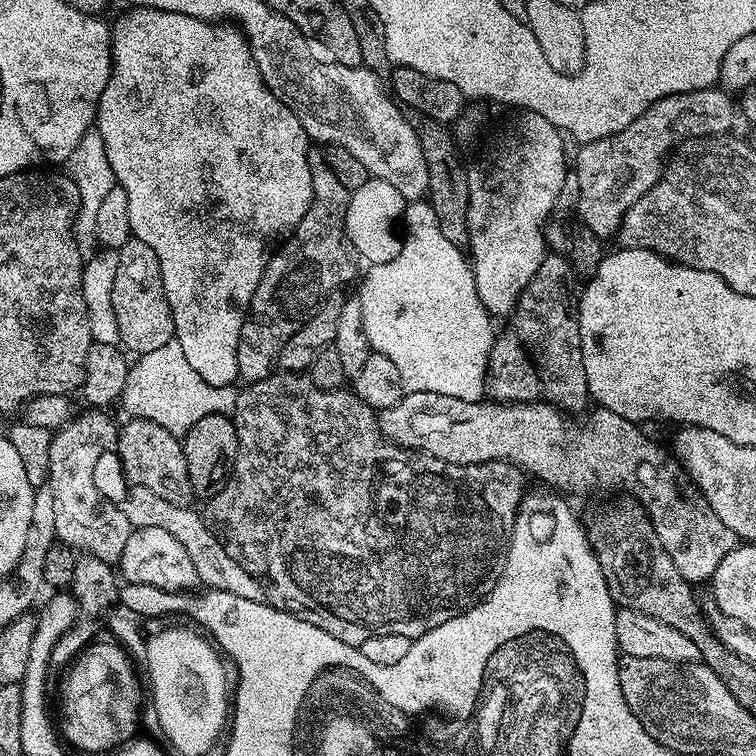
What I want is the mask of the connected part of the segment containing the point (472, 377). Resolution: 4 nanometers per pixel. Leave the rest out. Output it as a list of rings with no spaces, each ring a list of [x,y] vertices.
[[[427,199],[411,201],[405,207],[402,224],[405,229],[408,227],[408,233],[403,233],[398,258],[385,264],[371,265],[358,293],[368,347],[372,352],[381,352],[394,362],[394,366],[398,366],[398,374],[409,392],[483,401],[488,379],[488,355],[494,339],[494,320],[480,306],[469,257],[460,253],[463,252],[461,245],[450,242],[450,238],[442,234],[442,226]]]

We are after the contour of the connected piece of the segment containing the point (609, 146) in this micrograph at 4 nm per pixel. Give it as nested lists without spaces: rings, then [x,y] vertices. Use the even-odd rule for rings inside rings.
[[[713,86],[711,88],[703,88],[702,90],[690,90],[689,92],[683,92],[682,94],[670,94],[664,96],[658,102],[654,102],[648,109],[641,114],[638,118],[634,118],[634,122],[630,122],[630,126],[626,126],[622,130],[618,130],[614,134],[610,134],[606,138],[598,138],[597,140],[589,140],[583,145],[584,148],[576,156],[576,168],[574,168],[574,174],[578,178],[578,190],[580,191],[580,197],[576,203],[576,212],[578,217],[580,216],[579,223],[583,227],[592,231],[599,238],[607,238],[606,236],[615,237],[618,232],[618,225],[621,217],[624,216],[626,210],[638,200],[642,198],[642,194],[646,194],[646,190],[650,190],[654,187],[658,181],[660,181],[661,175],[666,165],[666,161],[669,159],[670,153],[677,147],[678,142],[683,142],[689,138],[699,138],[702,136],[722,136],[733,131],[732,123],[735,122],[737,116],[738,120],[738,108],[734,103],[733,97],[729,95],[725,89],[719,86]]]

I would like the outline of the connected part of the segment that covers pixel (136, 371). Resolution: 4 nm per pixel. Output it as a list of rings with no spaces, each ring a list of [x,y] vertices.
[[[168,348],[141,352],[131,361],[126,386],[122,397],[122,405],[132,418],[144,417],[158,422],[166,430],[183,434],[194,426],[203,416],[208,415],[210,405],[200,400],[202,385],[200,380],[190,370],[186,358],[173,355],[172,364],[167,364]]]

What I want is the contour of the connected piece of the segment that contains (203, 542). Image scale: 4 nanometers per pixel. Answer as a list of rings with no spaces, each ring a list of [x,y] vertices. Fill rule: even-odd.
[[[109,450],[98,458],[94,466],[94,484],[98,486],[101,497],[108,502],[122,501],[122,507],[130,525],[136,528],[161,528],[166,534],[174,534],[186,554],[190,554],[190,562],[194,562],[197,581],[208,588],[226,590],[230,594],[238,594],[238,598],[250,598],[251,600],[264,600],[264,587],[230,554],[224,549],[224,543],[220,537],[208,527],[208,521],[203,515],[200,516],[192,509],[192,506],[168,502],[166,498],[160,498],[154,494],[154,490],[146,490],[135,486],[129,487],[124,496],[126,481],[124,479],[124,467],[120,461],[120,455],[114,450]],[[124,496],[124,500],[122,499]]]

